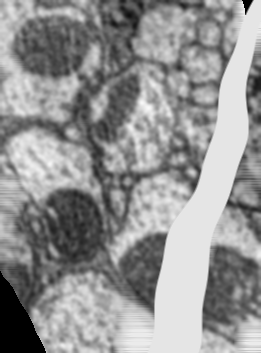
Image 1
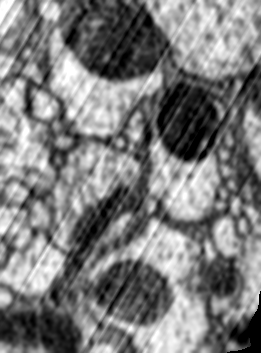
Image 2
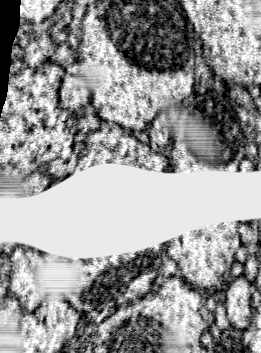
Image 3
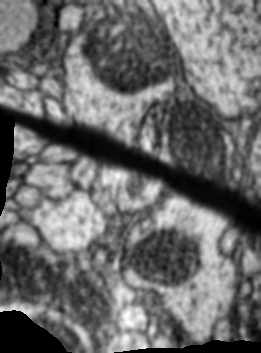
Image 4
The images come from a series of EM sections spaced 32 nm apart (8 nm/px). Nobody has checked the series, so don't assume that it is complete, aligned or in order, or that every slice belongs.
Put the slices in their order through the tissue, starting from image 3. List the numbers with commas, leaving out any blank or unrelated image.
3, 2, 1, 4

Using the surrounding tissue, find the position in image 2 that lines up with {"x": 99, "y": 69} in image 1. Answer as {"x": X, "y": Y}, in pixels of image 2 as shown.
{"x": 100, "y": 255}

